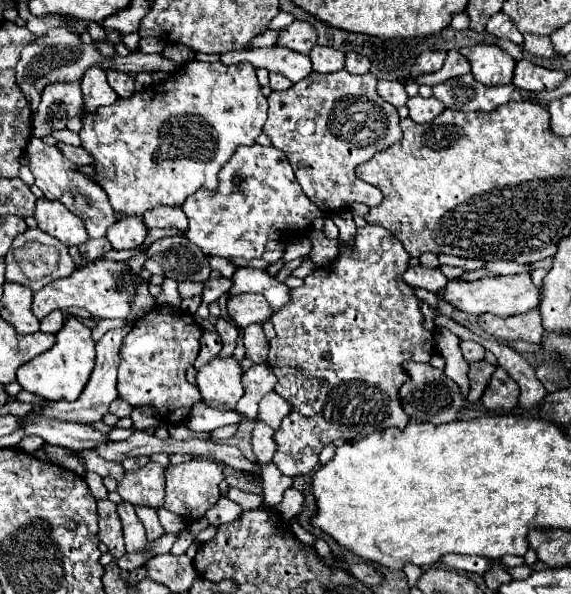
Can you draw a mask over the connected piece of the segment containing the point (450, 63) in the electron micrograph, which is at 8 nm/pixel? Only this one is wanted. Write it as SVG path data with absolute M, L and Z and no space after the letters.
M447 51L447 59L443 63L443 67L435 73L429 73L429 75L423 75L423 77L409 77L409 81L415 81L417 85L439 85L439 83L445 83L447 79L453 79L453 77L459 77L459 75L465 75L469 73L471 67L467 63L467 59L457 51Z

